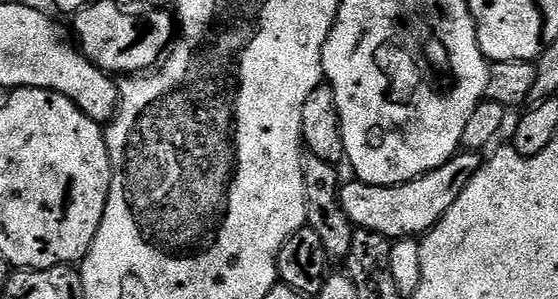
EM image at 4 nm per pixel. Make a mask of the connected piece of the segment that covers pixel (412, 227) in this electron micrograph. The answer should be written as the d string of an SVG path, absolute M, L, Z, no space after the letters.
M459 152L453 154L440 168L410 182L401 182L391 186L377 186L357 180L343 181L338 198L351 225L360 230L376 232L380 236L397 240L400 238L421 239L460 200L460 192L468 188L468 180L480 173L484 159L478 152Z

